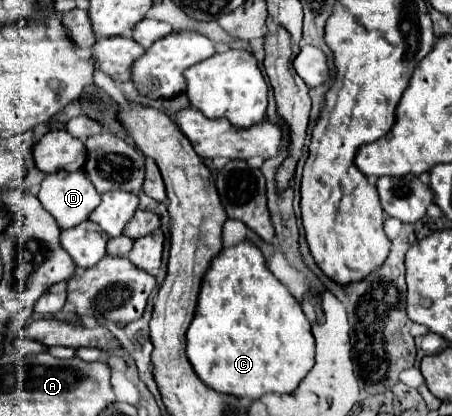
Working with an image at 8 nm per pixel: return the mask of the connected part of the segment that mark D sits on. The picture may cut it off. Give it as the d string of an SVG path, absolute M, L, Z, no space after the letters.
M59 171L47 175L37 193L61 229L71 229L89 219L89 213L101 203L101 195L83 171Z

